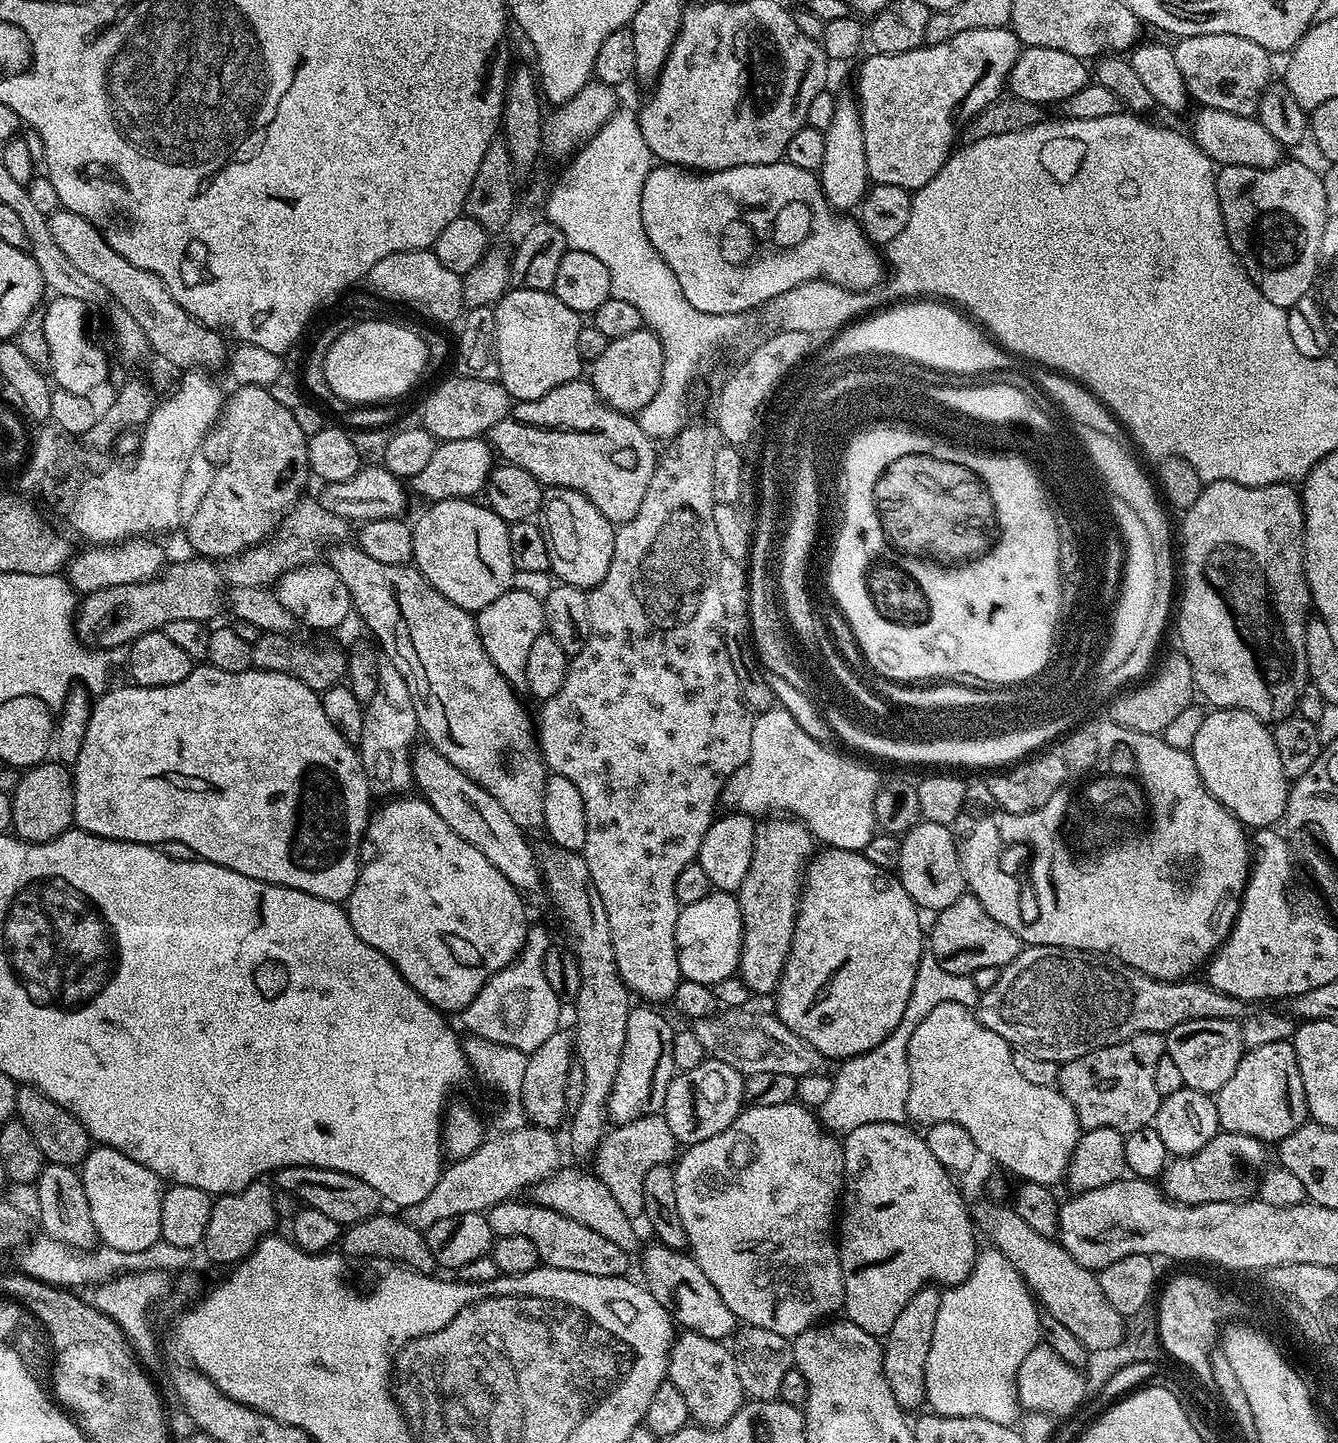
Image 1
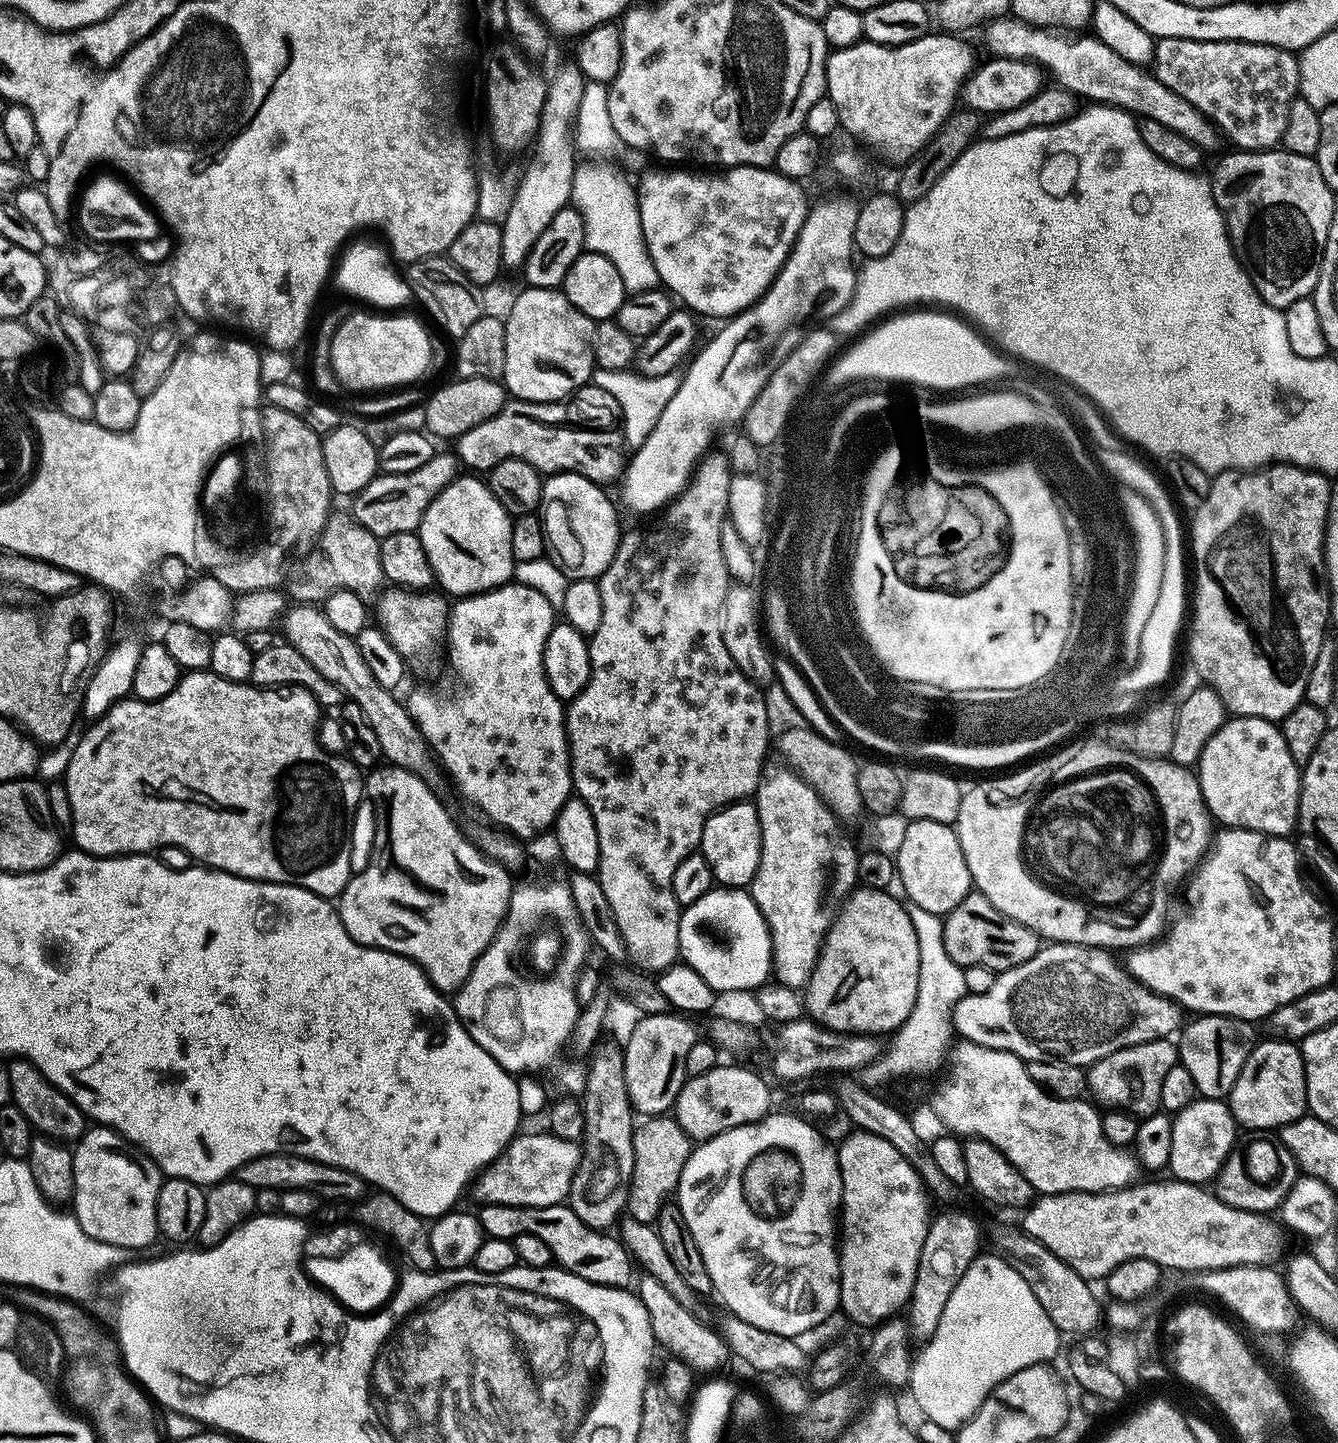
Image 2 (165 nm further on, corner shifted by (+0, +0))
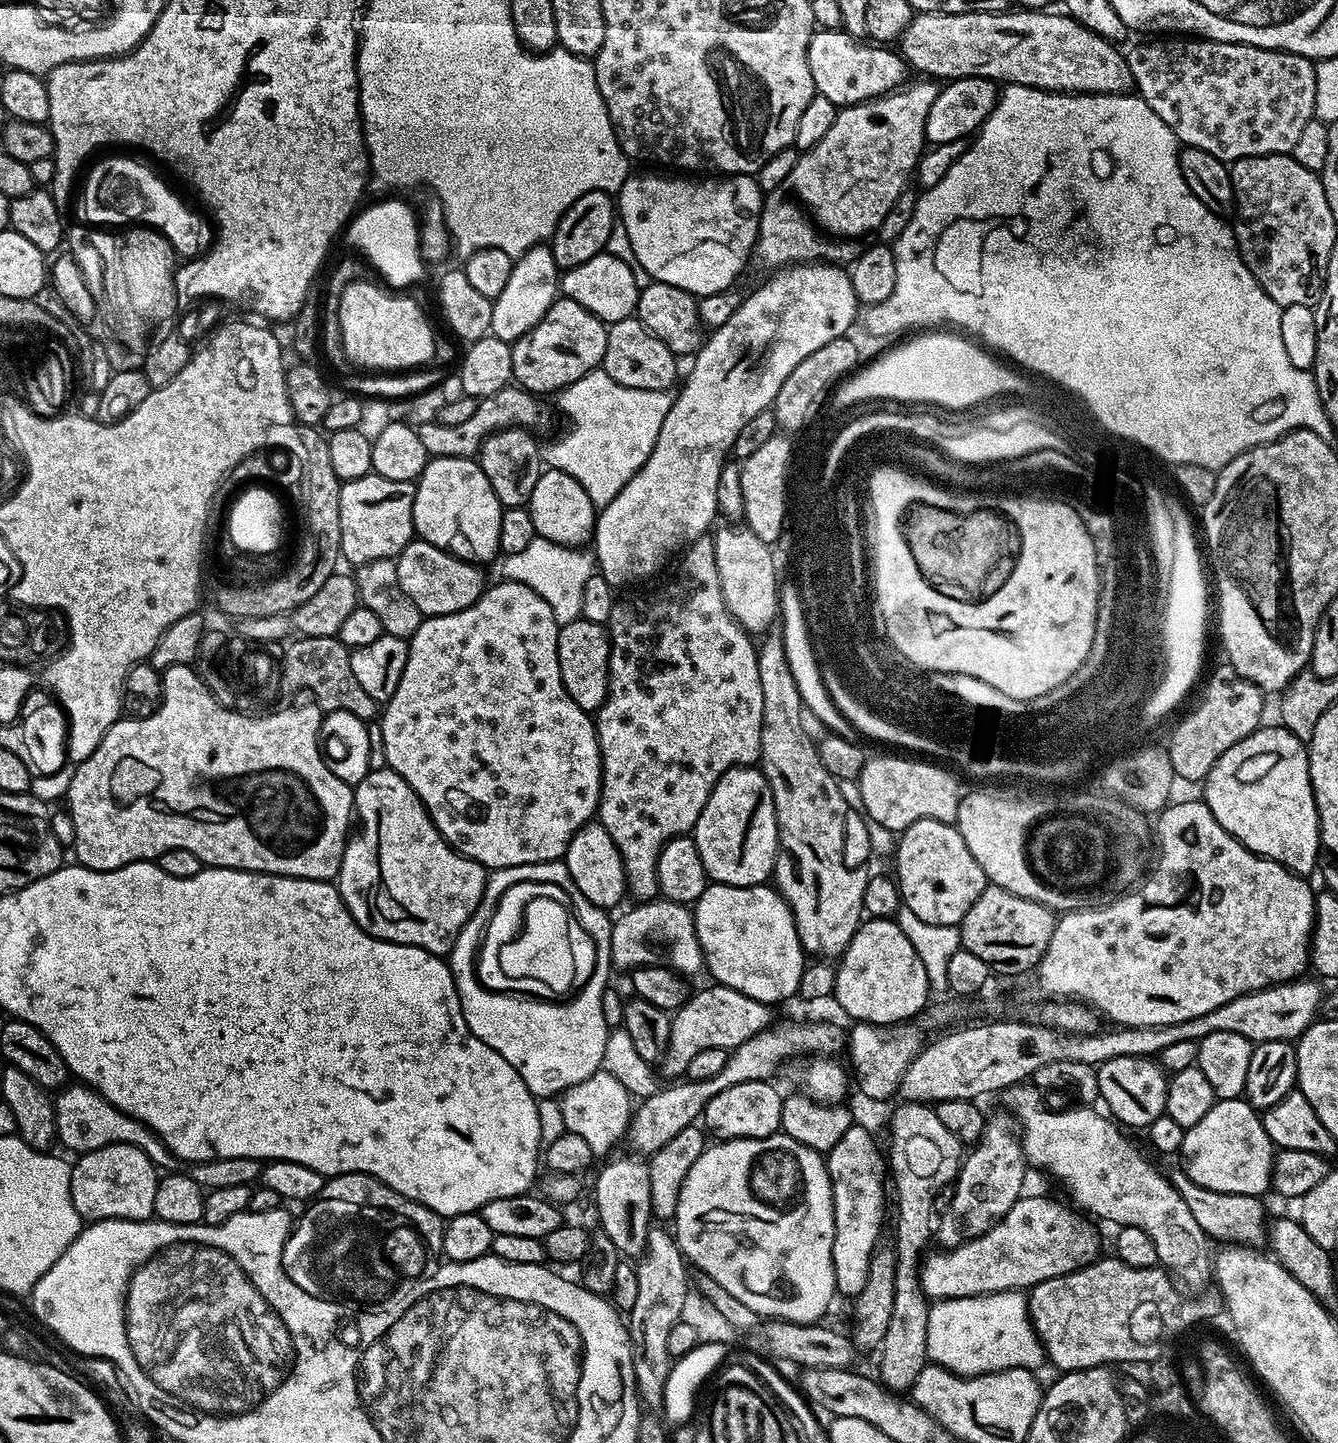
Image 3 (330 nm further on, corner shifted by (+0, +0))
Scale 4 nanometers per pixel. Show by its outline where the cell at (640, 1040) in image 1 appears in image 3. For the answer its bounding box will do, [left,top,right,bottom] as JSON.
[662,983,772,1078]

